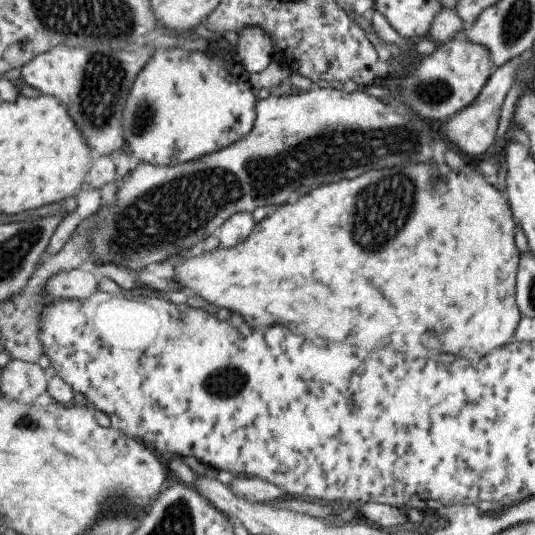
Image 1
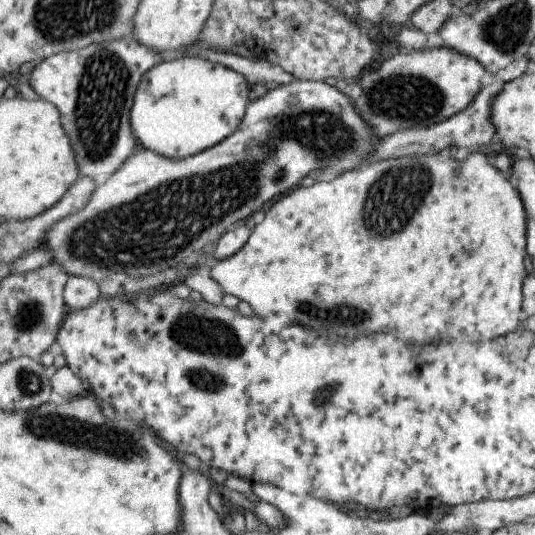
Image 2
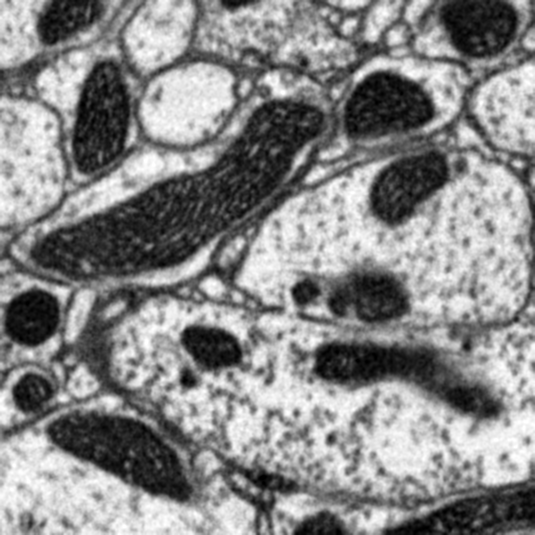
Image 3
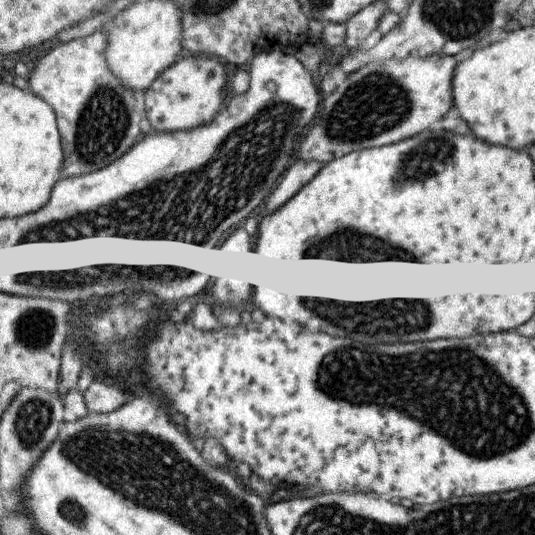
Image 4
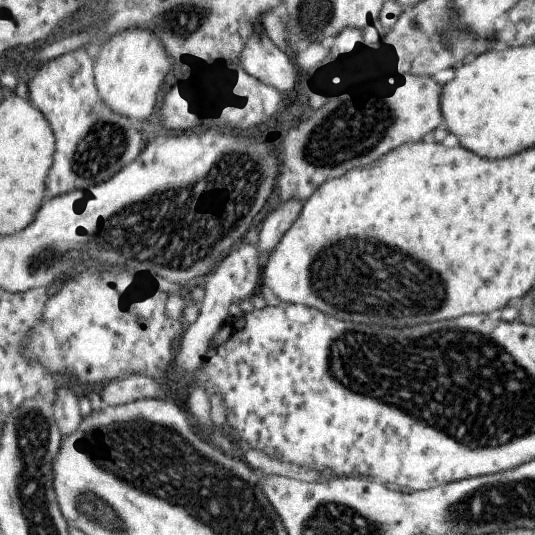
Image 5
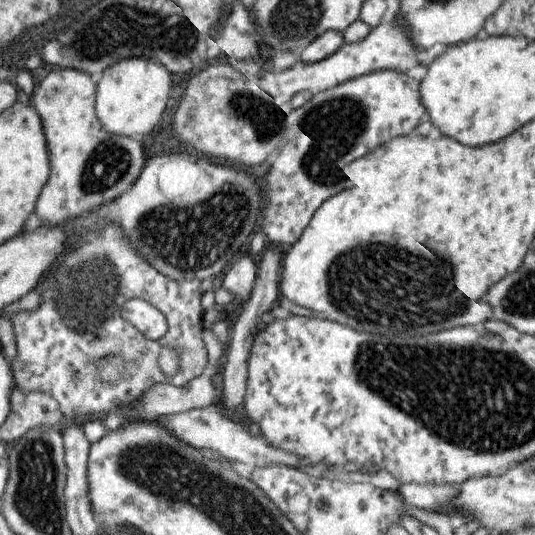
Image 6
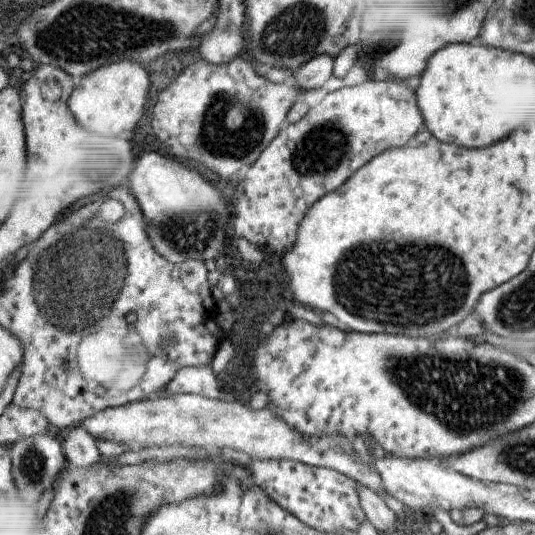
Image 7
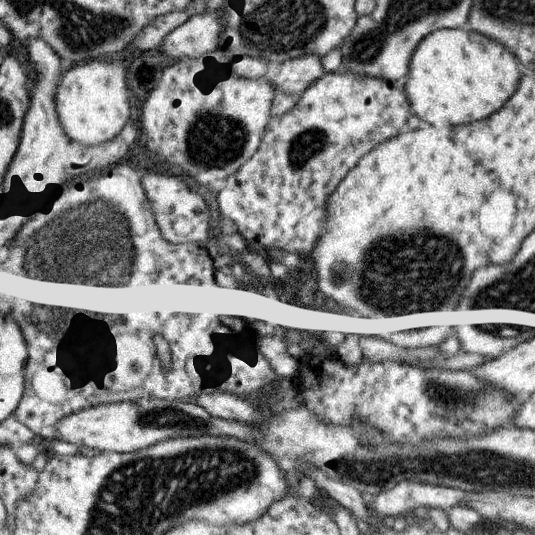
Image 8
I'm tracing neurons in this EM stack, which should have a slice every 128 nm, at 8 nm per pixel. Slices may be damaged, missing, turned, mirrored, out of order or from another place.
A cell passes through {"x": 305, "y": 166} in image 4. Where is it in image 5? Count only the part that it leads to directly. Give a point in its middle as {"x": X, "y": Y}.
{"x": 282, "y": 219}

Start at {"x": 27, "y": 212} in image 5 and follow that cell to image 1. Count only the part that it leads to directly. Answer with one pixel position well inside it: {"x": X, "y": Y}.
{"x": 38, "y": 157}

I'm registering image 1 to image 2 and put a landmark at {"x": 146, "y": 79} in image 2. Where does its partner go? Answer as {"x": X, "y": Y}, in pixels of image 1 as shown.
{"x": 146, "y": 79}

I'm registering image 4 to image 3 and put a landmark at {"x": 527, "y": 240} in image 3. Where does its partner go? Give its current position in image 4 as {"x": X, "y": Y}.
{"x": 527, "y": 231}

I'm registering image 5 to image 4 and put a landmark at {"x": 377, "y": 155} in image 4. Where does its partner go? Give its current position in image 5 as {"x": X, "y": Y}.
{"x": 377, "y": 167}

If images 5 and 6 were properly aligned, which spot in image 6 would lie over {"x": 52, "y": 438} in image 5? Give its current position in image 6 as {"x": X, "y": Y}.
{"x": 60, "y": 445}

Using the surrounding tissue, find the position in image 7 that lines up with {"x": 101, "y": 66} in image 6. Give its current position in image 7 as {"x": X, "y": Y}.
{"x": 93, "y": 59}

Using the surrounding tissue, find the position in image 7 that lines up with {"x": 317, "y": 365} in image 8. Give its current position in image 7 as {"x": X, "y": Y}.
{"x": 317, "y": 356}

